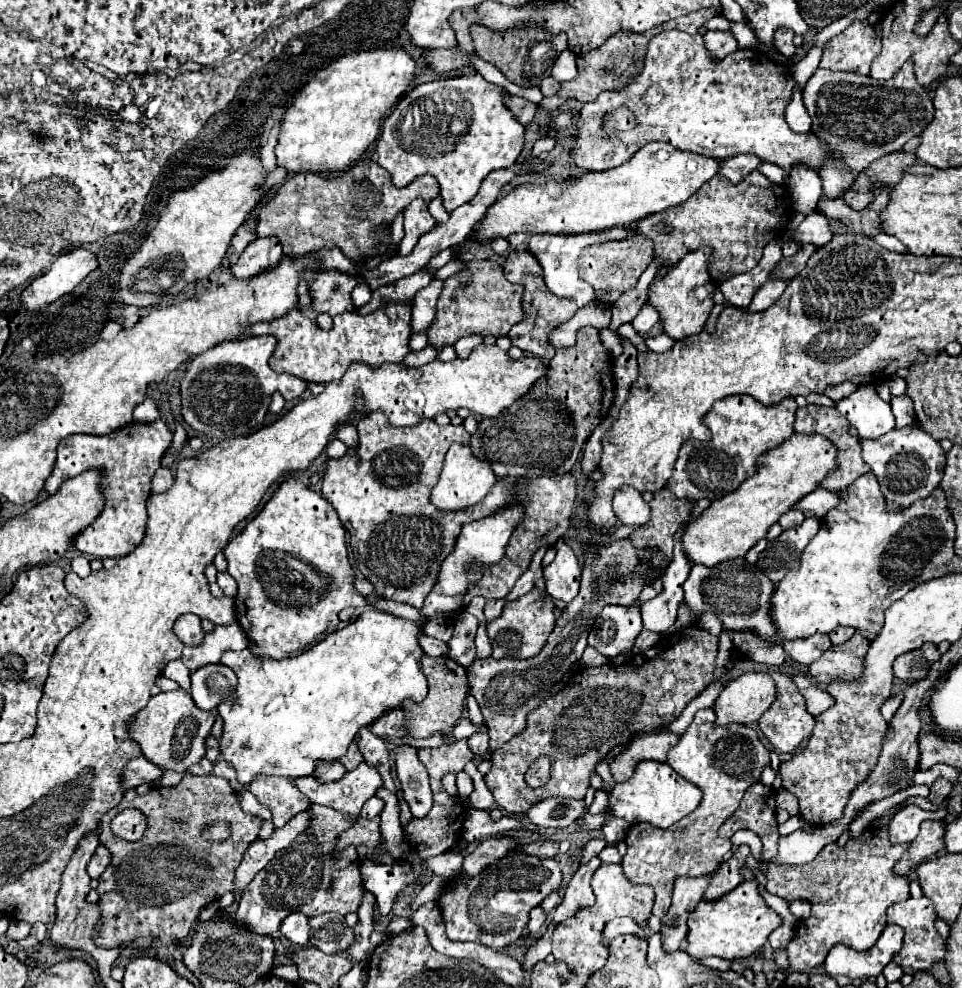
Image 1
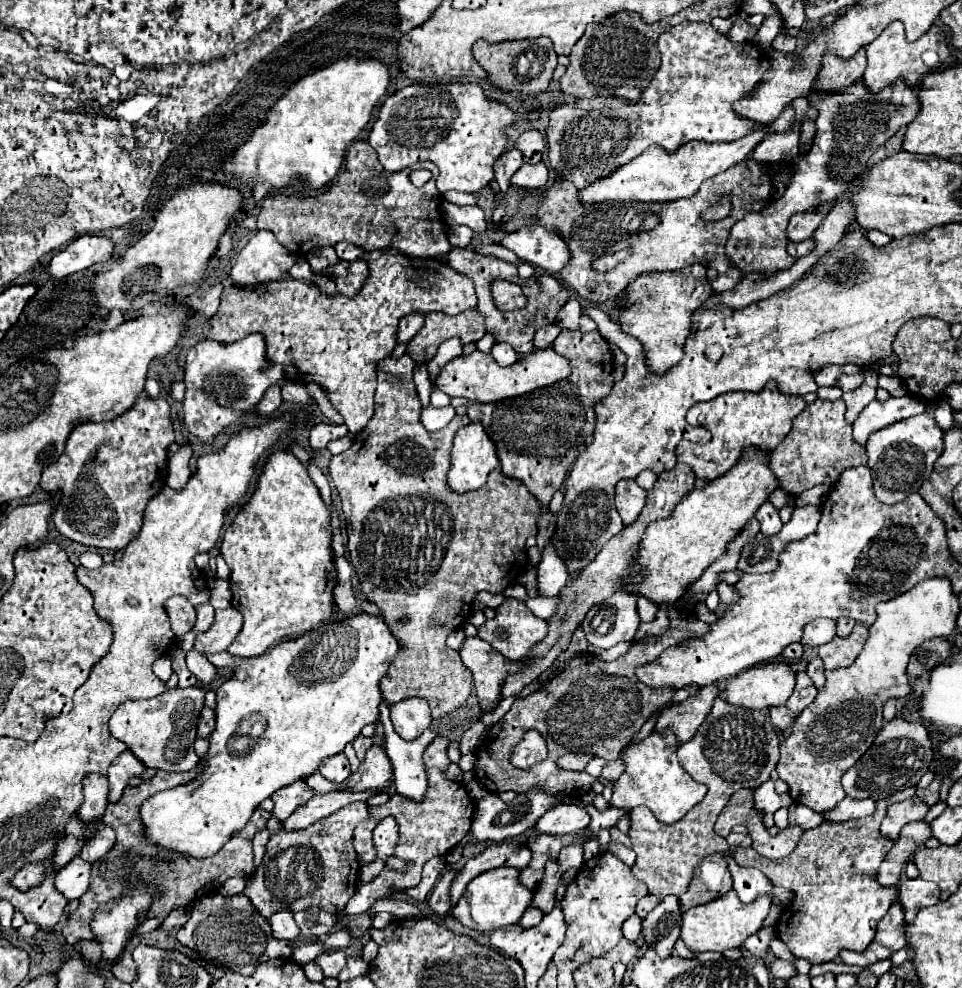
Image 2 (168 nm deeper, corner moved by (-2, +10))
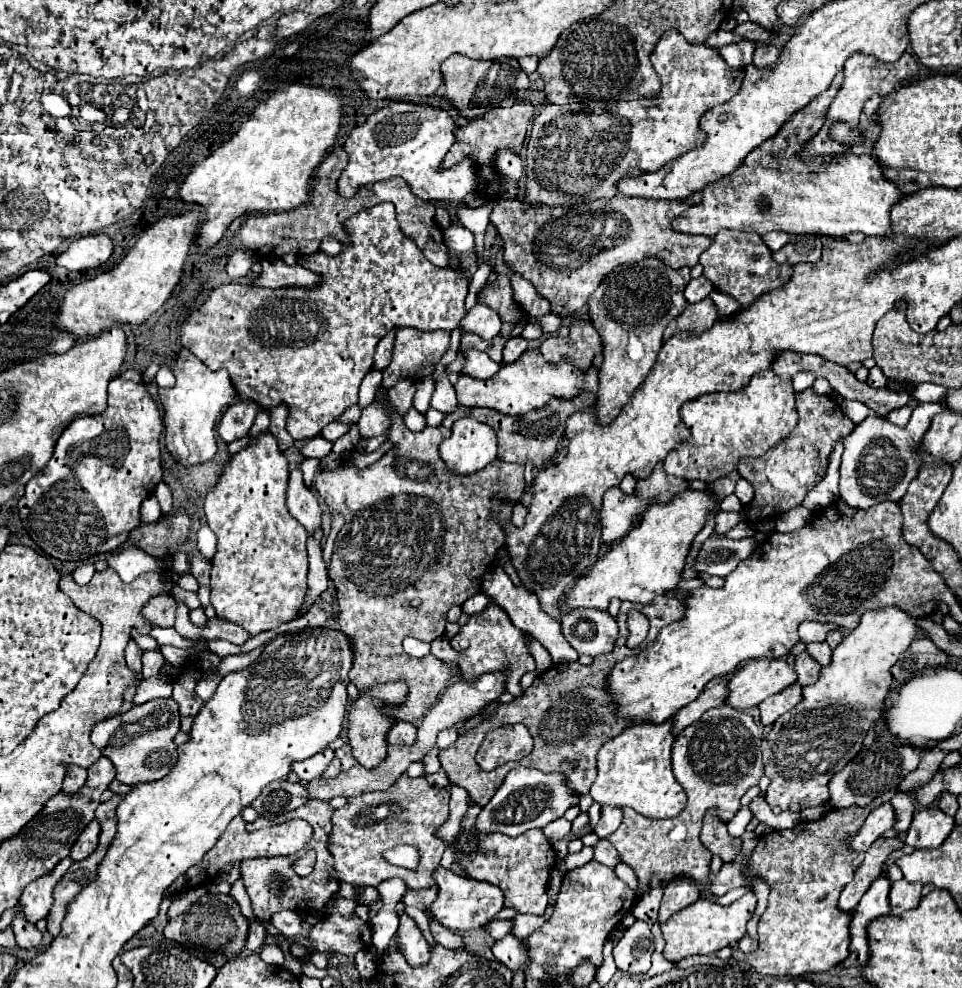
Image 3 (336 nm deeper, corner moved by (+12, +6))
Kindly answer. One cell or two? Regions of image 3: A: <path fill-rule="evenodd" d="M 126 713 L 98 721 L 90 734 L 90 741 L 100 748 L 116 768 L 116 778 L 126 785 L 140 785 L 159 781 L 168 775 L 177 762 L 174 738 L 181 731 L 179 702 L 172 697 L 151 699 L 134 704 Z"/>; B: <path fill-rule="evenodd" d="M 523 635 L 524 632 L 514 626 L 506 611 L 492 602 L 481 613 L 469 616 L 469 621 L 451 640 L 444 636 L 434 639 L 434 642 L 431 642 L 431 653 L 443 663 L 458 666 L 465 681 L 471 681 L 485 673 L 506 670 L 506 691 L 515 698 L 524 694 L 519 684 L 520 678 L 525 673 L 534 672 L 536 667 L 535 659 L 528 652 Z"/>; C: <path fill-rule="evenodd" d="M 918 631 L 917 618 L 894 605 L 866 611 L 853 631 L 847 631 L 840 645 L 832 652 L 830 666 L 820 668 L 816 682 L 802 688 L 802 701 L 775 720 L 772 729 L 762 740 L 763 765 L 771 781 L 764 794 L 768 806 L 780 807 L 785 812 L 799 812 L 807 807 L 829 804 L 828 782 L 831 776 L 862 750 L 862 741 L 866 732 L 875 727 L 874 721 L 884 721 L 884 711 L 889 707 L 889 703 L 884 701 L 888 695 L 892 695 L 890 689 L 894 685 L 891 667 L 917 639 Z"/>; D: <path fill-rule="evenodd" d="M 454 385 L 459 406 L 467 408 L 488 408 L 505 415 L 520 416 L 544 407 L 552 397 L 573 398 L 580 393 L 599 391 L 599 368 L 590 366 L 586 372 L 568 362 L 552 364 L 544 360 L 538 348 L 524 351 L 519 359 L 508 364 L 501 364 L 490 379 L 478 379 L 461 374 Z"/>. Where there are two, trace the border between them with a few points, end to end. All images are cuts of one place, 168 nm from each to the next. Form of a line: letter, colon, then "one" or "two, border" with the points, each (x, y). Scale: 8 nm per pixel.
A: one
B: two, border (451, 640), (450, 643), (453, 648), (460, 654), (458, 666)
C: one
D: one

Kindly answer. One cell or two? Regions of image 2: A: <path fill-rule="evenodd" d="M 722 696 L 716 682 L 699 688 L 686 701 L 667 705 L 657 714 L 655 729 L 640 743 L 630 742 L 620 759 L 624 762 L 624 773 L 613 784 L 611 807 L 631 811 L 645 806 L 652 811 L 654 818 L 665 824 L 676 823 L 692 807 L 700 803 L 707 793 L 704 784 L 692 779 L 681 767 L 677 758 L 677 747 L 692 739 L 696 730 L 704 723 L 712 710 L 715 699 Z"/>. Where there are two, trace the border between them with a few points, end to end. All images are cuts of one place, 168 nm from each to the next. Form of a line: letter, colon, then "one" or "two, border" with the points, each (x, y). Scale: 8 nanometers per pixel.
A: two, border (653, 731), (659, 732), (664, 728), (670, 727), (679, 744)

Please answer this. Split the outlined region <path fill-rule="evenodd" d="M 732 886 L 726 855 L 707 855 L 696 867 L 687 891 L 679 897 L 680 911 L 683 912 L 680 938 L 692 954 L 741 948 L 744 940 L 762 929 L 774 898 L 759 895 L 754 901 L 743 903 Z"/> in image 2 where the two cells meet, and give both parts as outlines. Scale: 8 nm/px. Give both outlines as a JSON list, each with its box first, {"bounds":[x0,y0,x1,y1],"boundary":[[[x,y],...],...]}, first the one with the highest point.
[{"bounds":[679,855,732,911],"boundary":[[[707,855],[696,867],[687,891],[679,897],[680,911],[709,903],[731,891],[732,886],[726,855]]]},{"bounds":[680,890,774,954],"boundary":[[[734,890],[728,891],[709,903],[697,905],[683,912],[680,925],[680,938],[692,954],[707,951],[723,952],[727,949],[741,948],[744,940],[762,929],[764,919],[770,912],[774,898],[768,895],[759,895],[750,903],[743,903]]]}]

